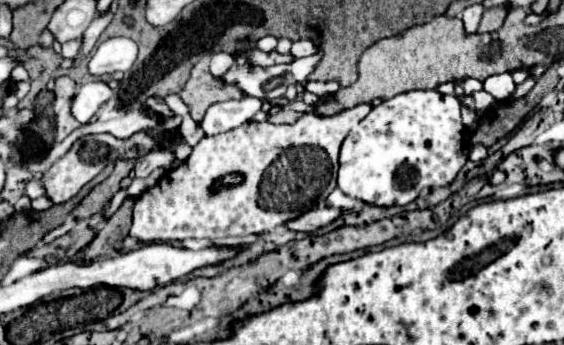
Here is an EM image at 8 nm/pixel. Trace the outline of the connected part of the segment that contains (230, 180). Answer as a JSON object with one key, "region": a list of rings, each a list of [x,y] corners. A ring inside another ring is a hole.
{"region":[[[227,174],[227,176],[223,176],[223,178],[219,178],[213,186],[211,186],[211,192],[215,192],[217,188],[221,188],[221,186],[227,186],[227,188],[231,188],[231,186],[237,186],[237,184],[241,184],[243,182],[243,176],[241,174]]]}

